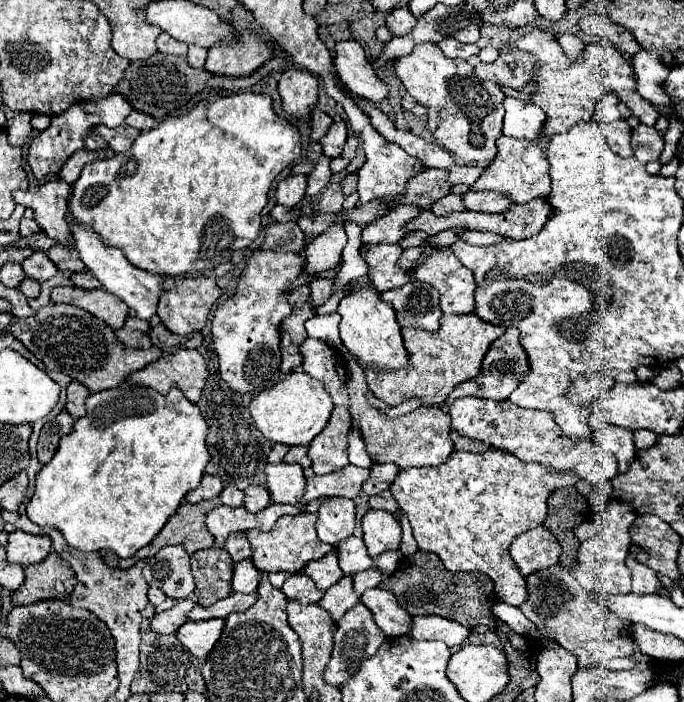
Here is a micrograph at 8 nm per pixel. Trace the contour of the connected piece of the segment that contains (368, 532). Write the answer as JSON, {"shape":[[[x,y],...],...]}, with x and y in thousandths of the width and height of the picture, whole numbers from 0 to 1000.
{"shape":[[[538,726],[529,738],[532,772],[538,778],[538,789],[544,795],[556,792],[564,783],[582,783],[588,752],[579,735],[561,726]]]}

